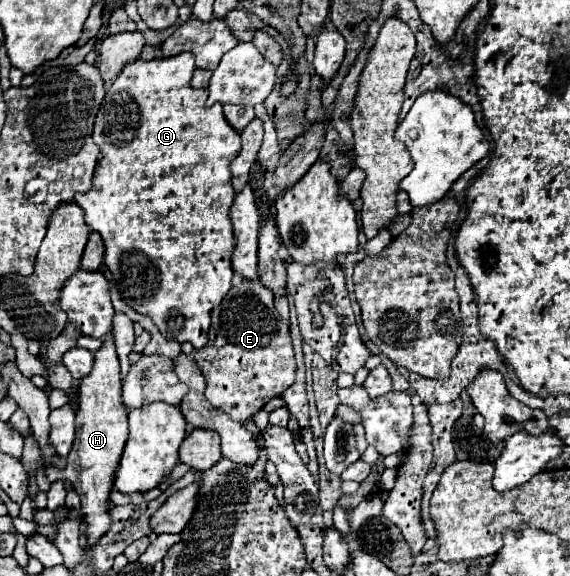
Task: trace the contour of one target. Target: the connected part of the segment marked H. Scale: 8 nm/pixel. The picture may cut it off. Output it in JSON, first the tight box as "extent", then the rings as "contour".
{"extent":[46,335,128,545],"contour":[[[106,335],[104,345],[94,353],[94,369],[88,377],[80,381],[80,401],[76,413],[76,439],[68,455],[68,465],[64,469],[48,467],[46,475],[50,481],[70,481],[74,491],[82,499],[80,515],[86,521],[86,545],[98,543],[98,539],[110,529],[110,493],[114,487],[114,471],[118,469],[118,459],[122,457],[122,447],[128,439],[128,409],[122,403],[122,377],[120,363],[112,335]]]}

